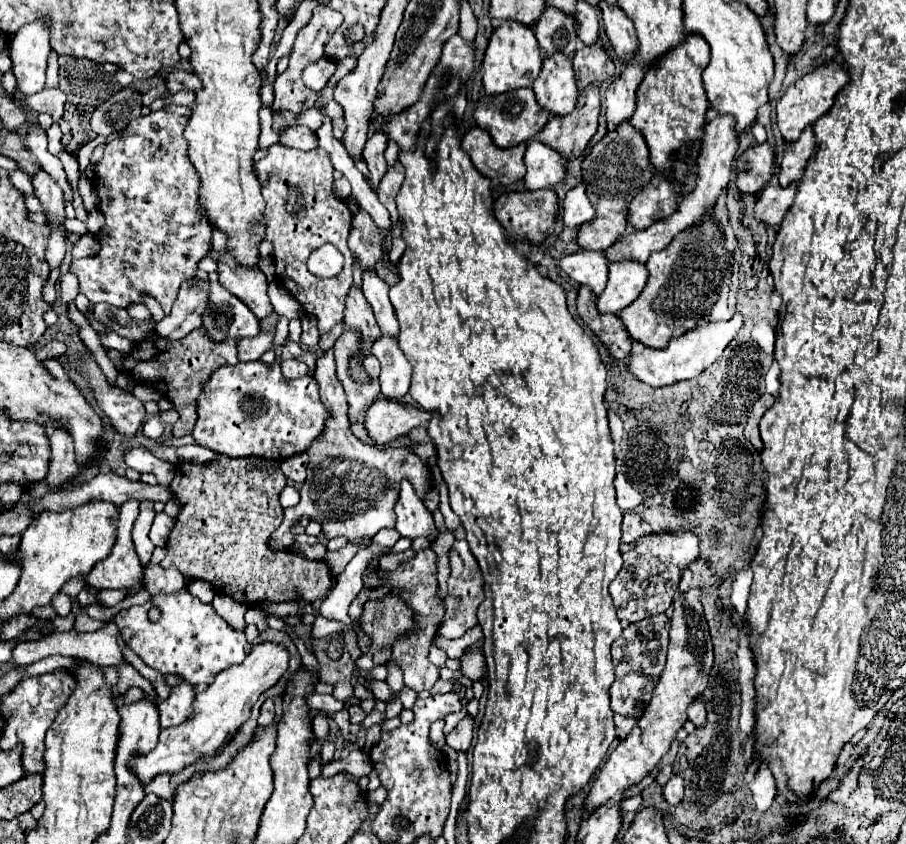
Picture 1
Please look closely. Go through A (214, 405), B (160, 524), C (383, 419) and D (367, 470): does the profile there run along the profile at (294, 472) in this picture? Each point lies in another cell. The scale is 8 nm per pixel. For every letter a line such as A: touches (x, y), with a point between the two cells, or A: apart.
A: touches (293, 455)
B: apart
C: apart
D: touches (306, 469)

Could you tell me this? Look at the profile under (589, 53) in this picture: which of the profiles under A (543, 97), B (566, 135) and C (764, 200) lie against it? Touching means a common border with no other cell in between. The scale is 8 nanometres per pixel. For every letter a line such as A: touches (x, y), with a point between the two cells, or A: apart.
A: touches (574, 73)
B: touches (588, 84)
C: apart

